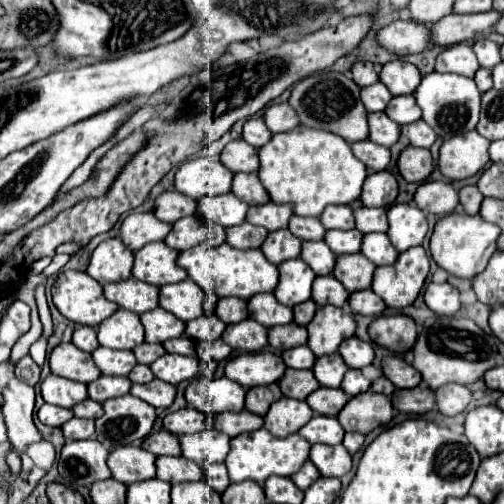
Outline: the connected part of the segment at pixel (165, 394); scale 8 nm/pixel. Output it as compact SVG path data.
M152 380L148 384L134 384L130 390L132 396L146 400L154 408L168 408L174 402L176 388L170 384L164 384L164 380Z

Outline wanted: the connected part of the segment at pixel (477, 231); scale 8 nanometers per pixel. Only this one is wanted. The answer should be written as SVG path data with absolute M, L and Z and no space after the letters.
M452 212L436 222L434 232L430 236L430 252L436 264L444 268L448 274L458 278L474 278L486 268L490 256L496 252L498 236L500 236L500 228L492 222L486 222L480 214L468 216L468 214Z

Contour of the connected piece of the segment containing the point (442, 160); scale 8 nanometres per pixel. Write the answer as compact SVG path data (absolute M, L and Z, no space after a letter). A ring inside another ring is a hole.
M476 130L452 136L440 146L438 166L448 180L464 180L480 172L488 162L490 140L480 136Z

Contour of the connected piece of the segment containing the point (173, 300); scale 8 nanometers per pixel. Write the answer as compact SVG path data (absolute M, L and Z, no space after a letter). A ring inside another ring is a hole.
M190 278L160 288L160 306L178 316L182 322L202 316L204 314L202 302L204 302L204 290Z

